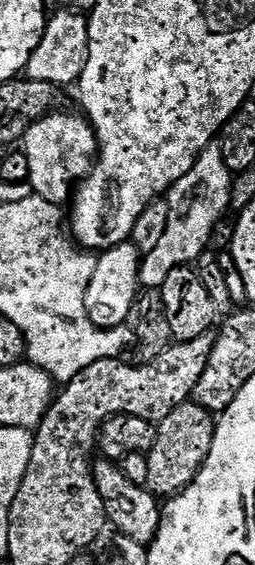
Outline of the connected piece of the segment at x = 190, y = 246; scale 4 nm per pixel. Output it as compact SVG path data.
M221 143L209 144L196 158L192 170L188 170L188 174L184 174L184 178L180 178L180 182L176 182L168 193L168 230L164 230L164 238L160 238L156 250L145 253L140 273L143 289L161 289L172 270L193 265L207 251L206 243L209 242L214 227L221 222L222 215L232 208L234 181L235 177L228 166L224 166Z

